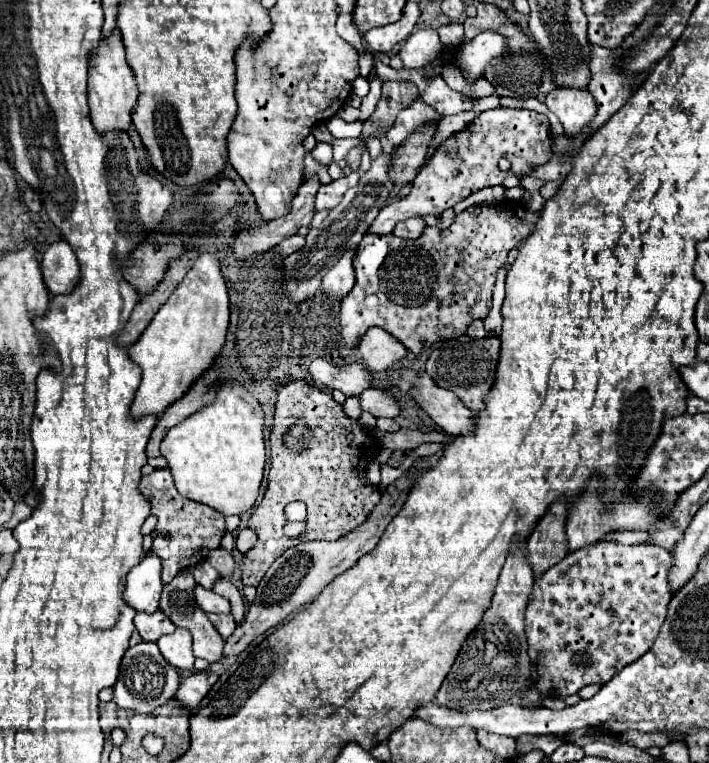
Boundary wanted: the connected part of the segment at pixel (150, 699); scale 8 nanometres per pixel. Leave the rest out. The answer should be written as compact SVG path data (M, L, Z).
M139 643L135 647L129 647L123 661L119 679L113 687L115 697L113 701L123 709L133 709L139 713L151 713L153 709L165 705L171 697L175 697L179 687L179 673L173 665L165 661L165 657L159 653L159 647L155 643Z

